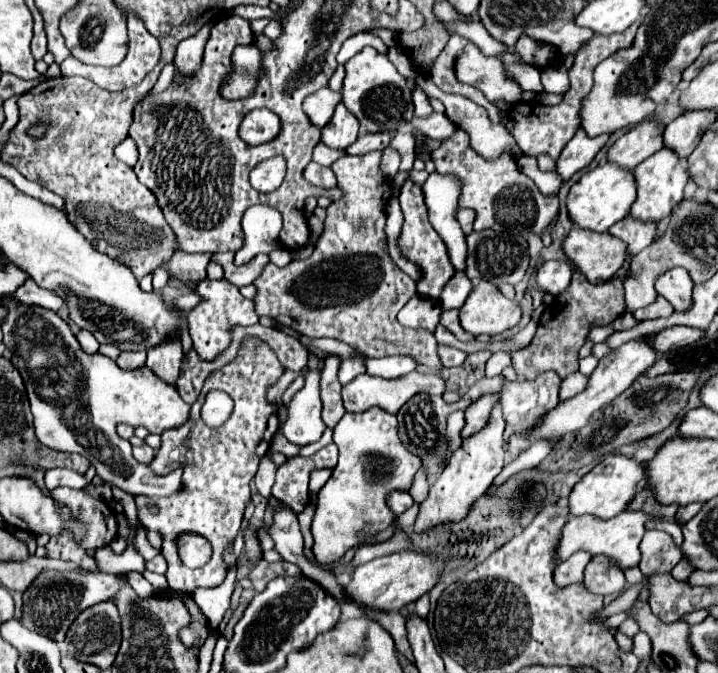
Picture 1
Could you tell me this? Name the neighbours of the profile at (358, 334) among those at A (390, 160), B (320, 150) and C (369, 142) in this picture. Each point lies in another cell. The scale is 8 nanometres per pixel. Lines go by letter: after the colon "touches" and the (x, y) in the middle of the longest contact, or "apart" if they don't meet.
A: touches (382, 168)
B: touches (337, 159)
C: touches (363, 153)

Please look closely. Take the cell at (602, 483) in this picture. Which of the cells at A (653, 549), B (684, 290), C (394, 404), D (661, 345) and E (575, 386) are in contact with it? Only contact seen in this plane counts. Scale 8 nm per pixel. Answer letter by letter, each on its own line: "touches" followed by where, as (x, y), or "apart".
A: apart
B: apart
C: apart
D: apart
E: apart

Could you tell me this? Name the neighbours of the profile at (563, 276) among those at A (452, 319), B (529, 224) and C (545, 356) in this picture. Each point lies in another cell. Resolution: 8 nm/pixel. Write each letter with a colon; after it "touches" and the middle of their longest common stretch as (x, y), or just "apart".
A: apart
B: apart
C: touches (568, 284)

